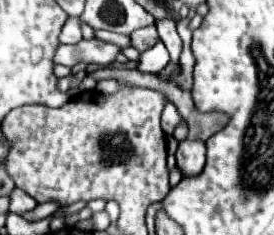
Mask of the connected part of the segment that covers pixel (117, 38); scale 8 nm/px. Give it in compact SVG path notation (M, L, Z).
M99 30L99 31L95 31L95 36L103 38L103 41L113 43L119 46L121 49L131 46L130 37L123 34L114 33L111 31L108 31L107 34L106 31Z

